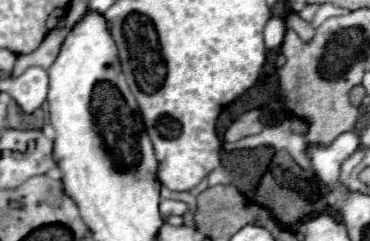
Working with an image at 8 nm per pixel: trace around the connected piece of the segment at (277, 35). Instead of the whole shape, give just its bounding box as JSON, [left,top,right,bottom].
[265,16,286,50]

